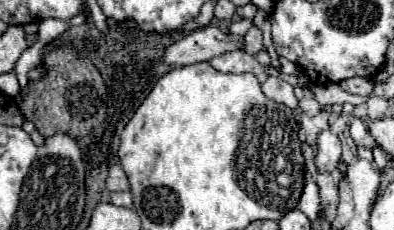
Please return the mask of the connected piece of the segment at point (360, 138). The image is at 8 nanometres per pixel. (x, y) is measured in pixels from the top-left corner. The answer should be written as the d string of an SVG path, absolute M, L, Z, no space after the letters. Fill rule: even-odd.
M352 118L352 120L350 120L350 136L354 138L354 142L356 142L356 144L368 146L370 149L378 146L374 138L368 134L366 124L364 124L360 118Z

